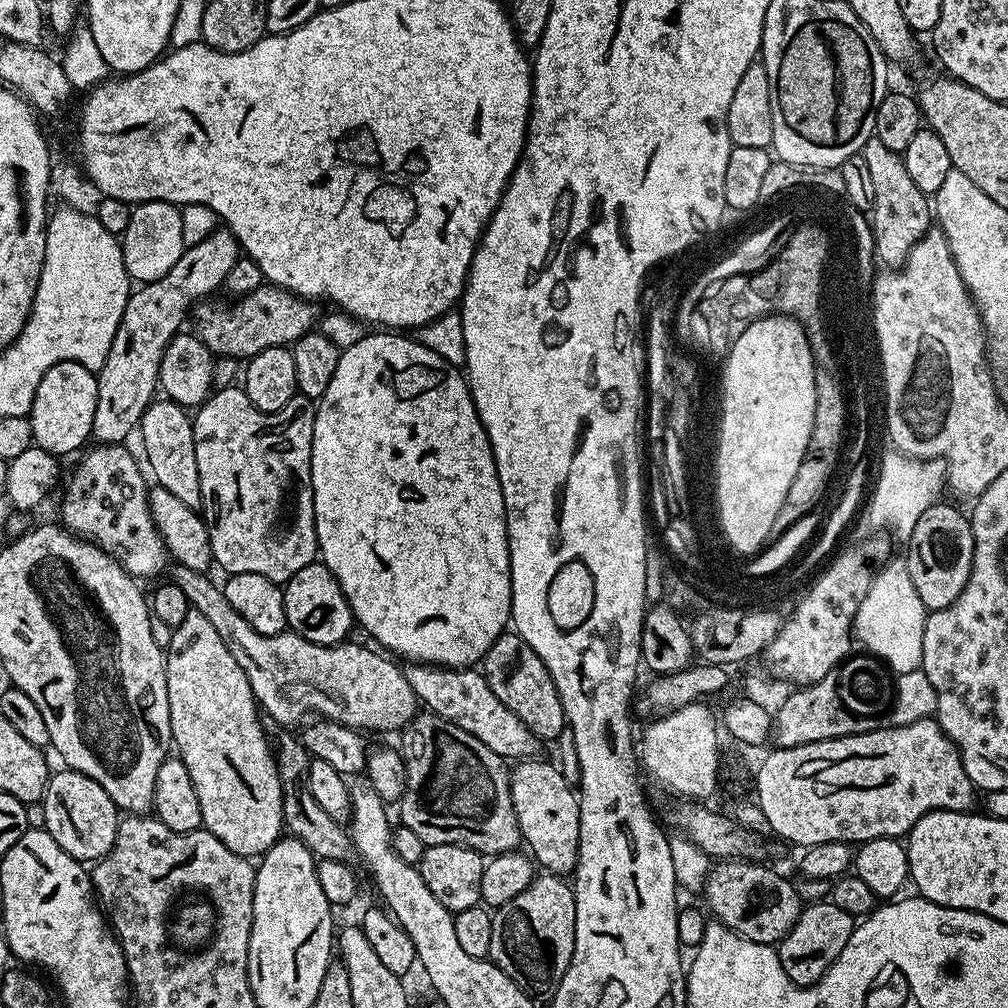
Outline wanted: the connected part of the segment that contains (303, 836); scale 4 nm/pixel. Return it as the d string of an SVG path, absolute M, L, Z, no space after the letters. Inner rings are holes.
M280 730L275 737L271 737L272 754L276 757L278 778L282 782L282 814L284 815L284 828L295 839L300 840L310 849L313 857L320 860L339 860L348 862L354 856L351 835L346 831L345 825L339 820L330 818L322 806L310 794L310 766L313 762L306 750L303 739L299 735L291 736L291 731Z

